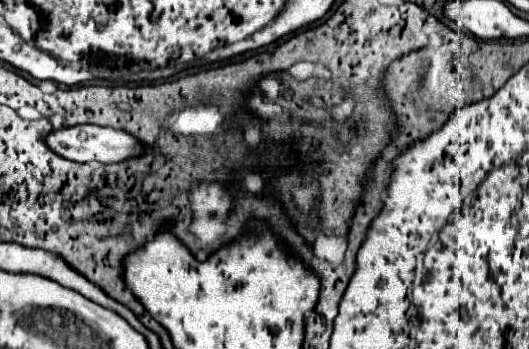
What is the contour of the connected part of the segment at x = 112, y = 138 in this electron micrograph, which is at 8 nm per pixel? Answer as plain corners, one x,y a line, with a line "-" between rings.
76,124
76,126
68,126
68,128
60,128
60,130
52,130
50,134
44,136
46,146
72,162
102,162
102,164
112,164
112,162
122,162
126,158
132,158
134,154
140,154
144,148
140,146
140,142
122,132
122,130
114,130
114,128
104,128
104,126
94,126
94,124

